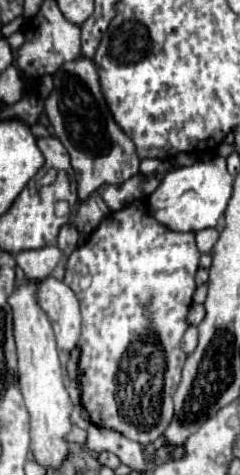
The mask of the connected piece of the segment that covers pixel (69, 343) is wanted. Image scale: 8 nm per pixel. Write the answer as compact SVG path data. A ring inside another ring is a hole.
M47 276L39 284L39 306L53 324L57 346L63 352L71 352L77 346L81 334L79 300L75 292L61 280Z

